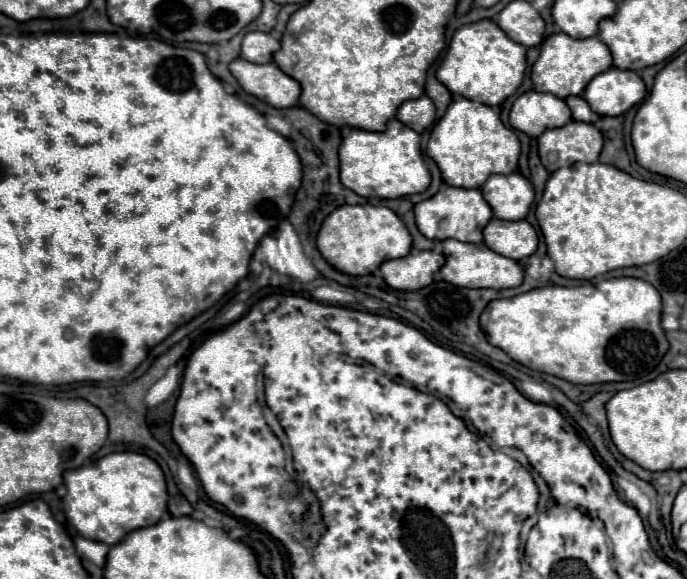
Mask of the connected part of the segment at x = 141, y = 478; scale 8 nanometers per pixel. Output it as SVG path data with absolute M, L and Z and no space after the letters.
M131 451L111 453L93 465L69 469L67 473L63 473L63 481L67 487L67 495L63 497L63 511L67 515L67 521L83 537L93 539L93 541L115 545L115 543L123 541L123 537L129 531L135 531L135 529L141 529L147 525L155 525L161 519L161 515L167 511L167 487L165 487L163 471L153 459L149 459L147 455L141 455L141 453L131 453Z

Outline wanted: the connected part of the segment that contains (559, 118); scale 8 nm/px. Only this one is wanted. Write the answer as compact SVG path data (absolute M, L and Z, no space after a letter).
M527 91L523 95L519 95L511 107L511 115L509 115L509 123L527 133L529 137L539 137L543 131L547 129L555 129L555 127L563 127L571 121L571 109L567 107L567 103L559 97L551 97L551 93L539 93L539 91Z

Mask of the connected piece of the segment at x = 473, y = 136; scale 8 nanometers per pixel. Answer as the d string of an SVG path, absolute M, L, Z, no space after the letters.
M461 97L449 105L433 127L425 151L439 165L447 185L477 189L493 173L513 173L517 169L521 145L517 135L501 123L499 115L489 105Z

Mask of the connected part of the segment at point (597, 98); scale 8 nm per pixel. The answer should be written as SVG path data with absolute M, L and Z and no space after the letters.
M607 69L593 77L583 91L583 99L599 115L623 115L633 105L641 103L647 95L643 79L635 71Z

